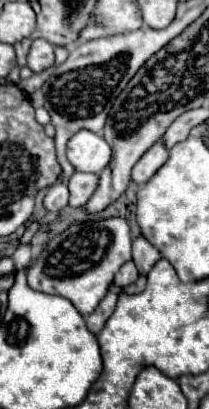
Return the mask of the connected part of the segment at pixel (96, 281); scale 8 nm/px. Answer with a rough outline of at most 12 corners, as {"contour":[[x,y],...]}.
{"contour":[[125,219],[75,223],[27,271],[93,313],[131,259]]}

